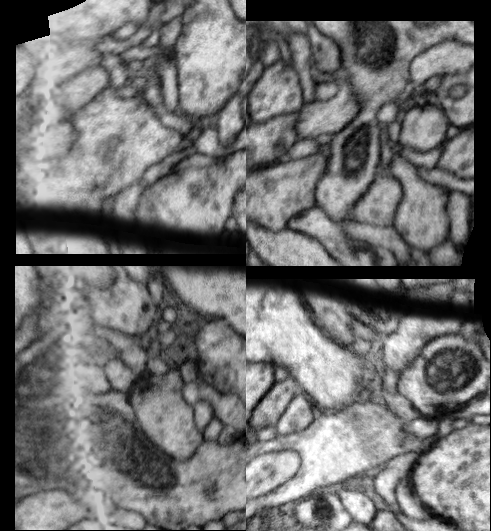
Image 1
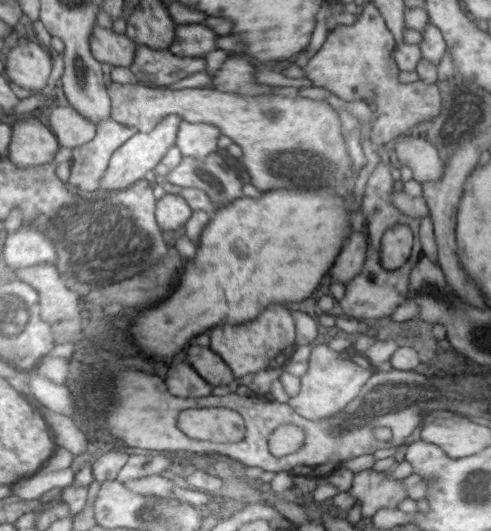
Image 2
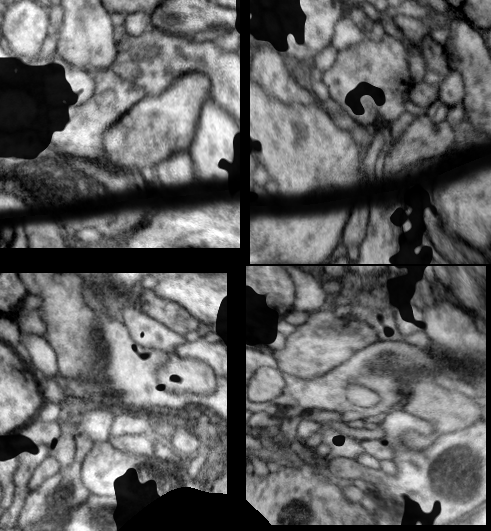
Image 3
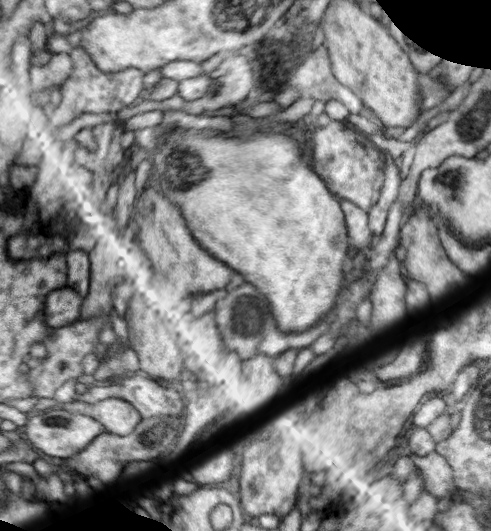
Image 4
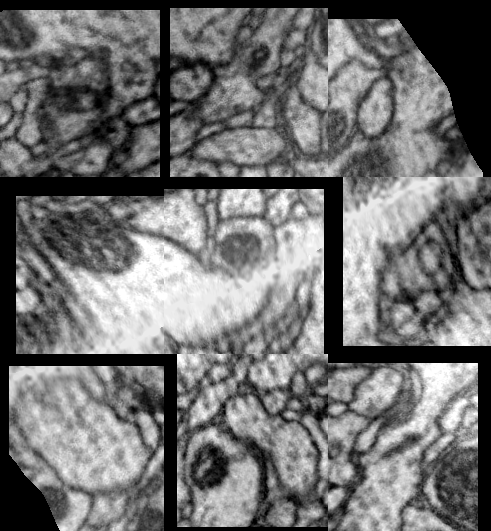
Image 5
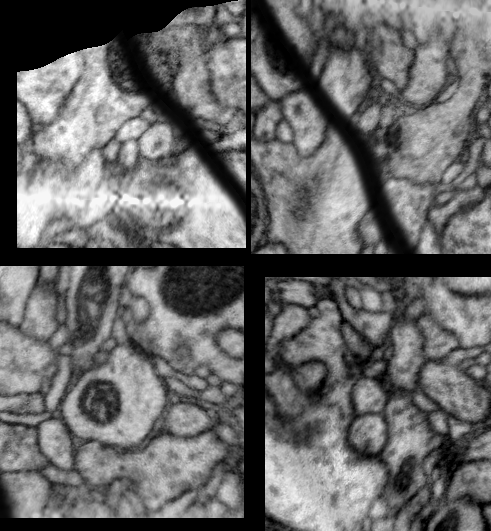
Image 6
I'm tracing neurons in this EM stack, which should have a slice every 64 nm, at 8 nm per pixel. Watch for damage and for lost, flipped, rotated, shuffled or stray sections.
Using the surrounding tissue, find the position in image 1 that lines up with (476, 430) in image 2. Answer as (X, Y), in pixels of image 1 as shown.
(34, 506)

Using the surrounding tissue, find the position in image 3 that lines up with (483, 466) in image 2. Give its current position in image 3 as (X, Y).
(466, 447)

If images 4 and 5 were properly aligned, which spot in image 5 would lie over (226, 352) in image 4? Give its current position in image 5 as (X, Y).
(258, 213)

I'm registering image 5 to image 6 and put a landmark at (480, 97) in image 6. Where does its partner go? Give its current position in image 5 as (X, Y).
(448, 408)

